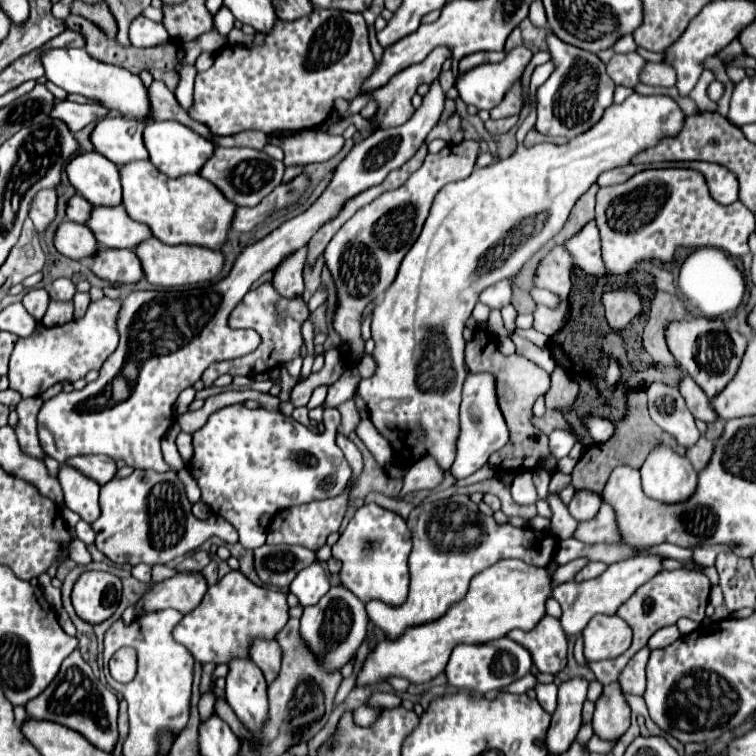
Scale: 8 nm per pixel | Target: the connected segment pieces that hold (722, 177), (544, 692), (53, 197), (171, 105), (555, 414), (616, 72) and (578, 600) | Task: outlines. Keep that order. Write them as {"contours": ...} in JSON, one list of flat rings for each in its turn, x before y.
{"contours":[[[688,161,690,169,700,171,710,187,712,199,716,199,722,205,730,205,738,199,738,183,736,177,726,169,716,163,704,163,704,161]],[[550,683,550,685,538,685,534,691,536,691,538,703,552,715,552,711,556,711,556,703,558,703,558,687,554,683]],[[44,189,36,195,36,199,30,205,30,219,34,221,34,227,38,233,44,233,46,227,54,221,56,217,56,205,58,205,58,195,54,189]],[[154,81,148,89,150,93,150,101,152,101,152,119,154,121,162,121,162,119,174,119,178,123,184,123,186,127,190,127,192,131,200,133,202,137,210,139,210,131,202,125,196,123,186,109,180,107,176,95,162,83,162,81]],[[547,406,546,412,542,419,538,419,538,417,534,417,532,422,542,433,546,433,549,435,556,427,568,427,568,423,566,423,564,419,564,414,559,408,560,406]],[[626,53,626,55,614,55,612,61,606,63,606,69,616,85,636,87,640,83,640,73,646,63,648,61,638,53]],[[646,555,646,557,636,557,636,559,624,559,624,561,618,561,618,563,612,563,600,577,596,579,590,579,590,581,582,581,582,583,576,583,576,581,568,581,568,583,562,583,554,589,554,599,560,603,562,607,562,629,566,635,580,635,582,629,586,627,586,623,598,615,598,613,604,613,604,615,612,615,616,613,616,609,646,581,650,581,656,571,662,571,662,565,660,565,660,559,662,557,656,557,656,555]]]}

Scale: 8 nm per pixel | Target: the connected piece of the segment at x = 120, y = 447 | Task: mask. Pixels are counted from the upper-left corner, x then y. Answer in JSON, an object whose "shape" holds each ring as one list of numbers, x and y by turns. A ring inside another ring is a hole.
{"shape":[[436,81,424,97,422,107,416,109,408,123,394,129,378,129,362,143,354,145,346,159,336,167,324,193,304,213,284,221,264,239,248,245,240,259,236,259,230,275,222,281,184,289,134,291,124,297,116,323,120,345,102,365,100,377,82,391,62,391,44,401,38,413,38,437,42,449,58,463,64,463,64,459,74,455,108,455,134,469,168,471,170,467,160,453,160,441,174,421,172,407,178,395,194,385,212,363,244,357,260,345,260,337,248,335,246,329,228,327,230,311,262,273,272,271,286,255,306,245,328,219,334,219,340,213,340,207,348,203,346,199,382,183,390,171,402,167,416,153,416,147,424,143,428,131,438,123,444,101,444,91],[130,357,138,363,138,377,132,381,130,395,124,401,116,401,110,383,122,373]]}

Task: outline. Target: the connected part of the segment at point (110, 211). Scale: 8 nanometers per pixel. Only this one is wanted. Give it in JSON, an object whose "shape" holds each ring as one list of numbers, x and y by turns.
{"shape":[[122,205,118,207,94,207,88,227,96,235,100,247,108,249,134,249,144,239,154,237,148,227,130,219]]}

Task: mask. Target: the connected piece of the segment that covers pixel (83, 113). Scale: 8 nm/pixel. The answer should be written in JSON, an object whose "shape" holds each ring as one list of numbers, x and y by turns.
{"shape":[[62,101,62,103,56,103,52,109,52,117,62,119,72,133,84,129,90,123,104,119,106,115,108,115,108,109,98,103,80,105,80,103,72,103,72,101]]}

